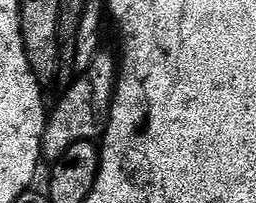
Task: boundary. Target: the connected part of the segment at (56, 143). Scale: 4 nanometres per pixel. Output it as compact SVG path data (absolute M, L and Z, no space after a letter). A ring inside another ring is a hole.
M106 49L100 50L78 78L60 97L59 104L50 108L47 128L43 130L44 160L54 161L61 158L69 145L98 140L107 129L107 119L111 116L111 98L115 96L117 82L116 56L111 56Z

